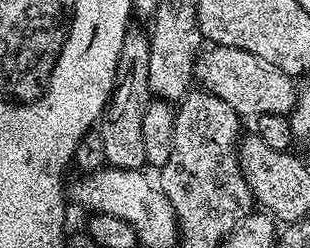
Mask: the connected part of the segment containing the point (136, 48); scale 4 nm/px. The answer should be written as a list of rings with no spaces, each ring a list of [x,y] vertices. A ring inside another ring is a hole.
[[[132,26],[125,33],[125,41],[121,45],[121,57],[119,68],[115,74],[115,88],[111,90],[111,97],[107,101],[107,109],[103,112],[103,118],[97,124],[97,130],[101,141],[105,145],[106,166],[125,169],[126,171],[138,171],[148,166],[145,157],[145,145],[141,141],[141,129],[145,125],[145,109],[151,103],[153,94],[149,83],[149,55],[150,34],[146,30]]]

